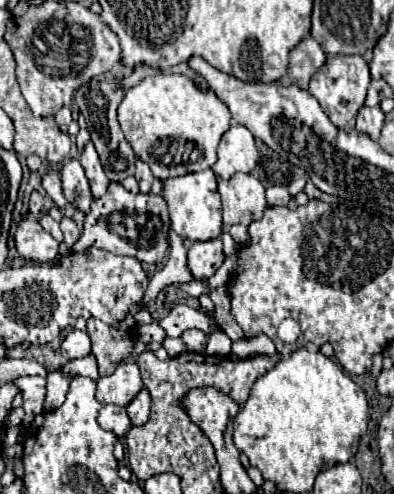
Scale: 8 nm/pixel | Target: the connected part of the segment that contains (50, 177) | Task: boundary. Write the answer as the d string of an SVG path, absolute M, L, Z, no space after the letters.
M54 169L46 171L46 173L42 175L42 187L44 187L44 191L52 197L52 201L54 201L60 209L64 209L64 205L66 205L68 201L64 199L64 193L62 193L62 185L60 185L60 175L58 175L58 171L54 171Z

